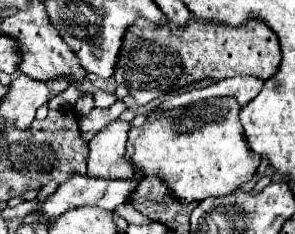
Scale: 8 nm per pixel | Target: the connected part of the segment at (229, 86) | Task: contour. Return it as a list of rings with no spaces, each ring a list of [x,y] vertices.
[[[234,76],[234,78],[226,78],[226,80],[220,80],[208,88],[202,88],[202,90],[192,90],[192,92],[182,92],[178,96],[174,96],[172,100],[168,102],[162,102],[160,106],[154,108],[156,110],[172,110],[172,108],[178,108],[178,106],[184,106],[184,104],[190,104],[194,100],[204,100],[204,98],[210,98],[210,96],[234,96],[238,100],[240,106],[248,104],[252,98],[258,96],[258,92],[262,90],[264,82],[260,78],[254,78],[254,76]]]

